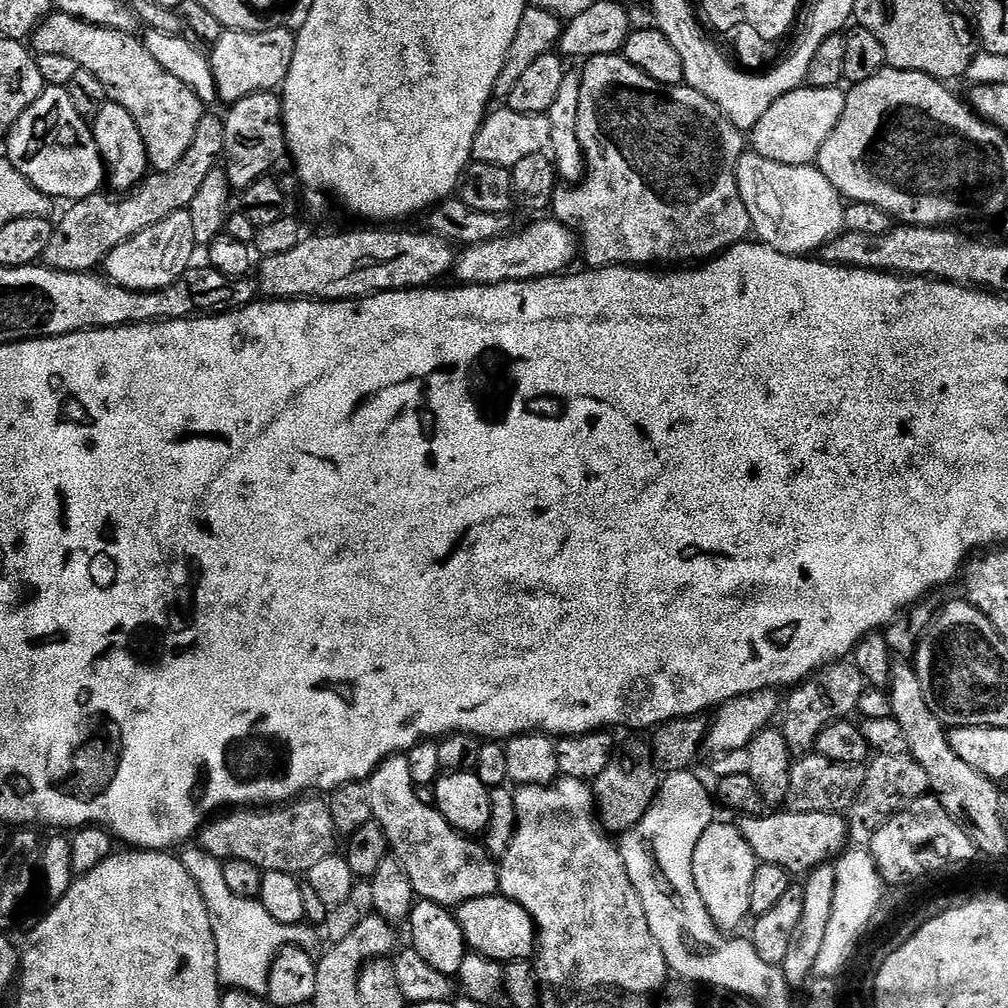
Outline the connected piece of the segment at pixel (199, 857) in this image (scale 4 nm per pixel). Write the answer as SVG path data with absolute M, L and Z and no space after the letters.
M195 851L183 853L182 859L208 907L220 979L229 989L248 992L251 996L267 997L270 970L277 954L289 946L311 949L316 936L304 924L283 924L278 922L278 918L270 918L270 910L266 910L259 899L238 898L238 894L226 886L224 864L215 856Z

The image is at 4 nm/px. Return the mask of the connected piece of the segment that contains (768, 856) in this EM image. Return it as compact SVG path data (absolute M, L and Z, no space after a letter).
M772 810L764 815L747 817L742 831L748 845L756 851L757 861L782 866L790 874L807 874L835 861L849 847L848 824L844 818L835 812Z

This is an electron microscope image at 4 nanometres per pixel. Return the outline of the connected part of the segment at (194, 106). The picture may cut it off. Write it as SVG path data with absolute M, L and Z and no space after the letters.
M53 11L32 33L30 48L37 57L66 54L74 58L77 69L93 72L108 89L111 99L134 118L148 151L149 165L156 172L165 172L178 166L182 154L190 150L198 122L206 114L206 105L183 80L174 78L174 74L158 66L158 58L154 58L154 54L134 37L127 32L99 28L64 12Z

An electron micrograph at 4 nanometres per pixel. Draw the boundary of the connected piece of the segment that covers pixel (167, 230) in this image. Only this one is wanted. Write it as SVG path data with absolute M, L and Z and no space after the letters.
M187 210L175 212L170 214L170 218L158 222L158 226L150 226L150 230L134 234L134 238L113 250L106 261L106 276L111 283L119 288L129 288L131 292L158 292L188 271L193 263L192 251L197 251L197 248L190 214Z

